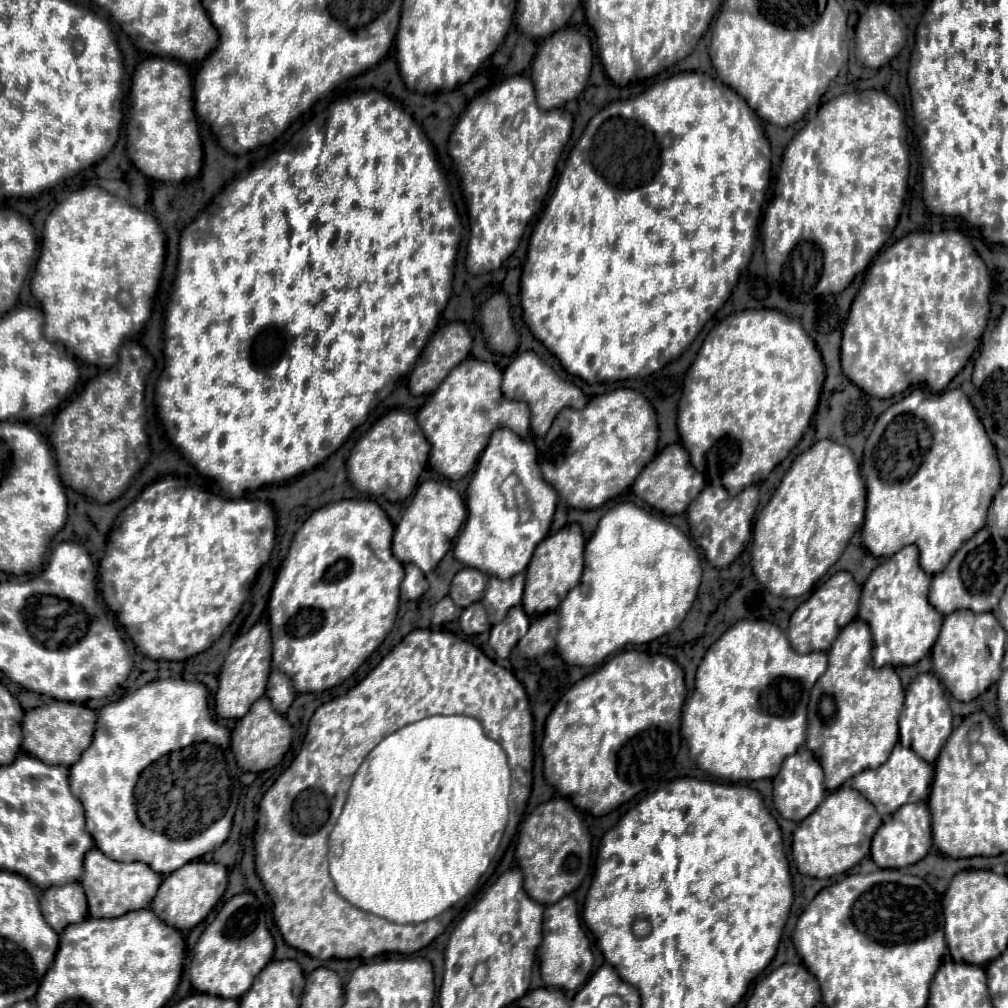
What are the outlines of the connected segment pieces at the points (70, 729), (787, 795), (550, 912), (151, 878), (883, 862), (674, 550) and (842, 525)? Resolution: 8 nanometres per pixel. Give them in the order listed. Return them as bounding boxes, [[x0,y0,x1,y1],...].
[[23,700,97,766],[773,746,827,822],[539,896,593,990],[81,848,161,918],[871,802,931,868],[555,502,701,666],[751,438,865,598]]

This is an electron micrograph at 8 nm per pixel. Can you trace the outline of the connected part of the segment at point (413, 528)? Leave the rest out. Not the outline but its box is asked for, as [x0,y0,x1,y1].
[393,481,467,572]

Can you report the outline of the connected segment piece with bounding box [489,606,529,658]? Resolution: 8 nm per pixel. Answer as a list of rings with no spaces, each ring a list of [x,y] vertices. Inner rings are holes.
[[[515,606],[509,610],[503,622],[493,626],[489,646],[497,652],[499,658],[507,658],[517,640],[527,632],[527,628],[529,628],[529,616],[523,612],[521,606]]]

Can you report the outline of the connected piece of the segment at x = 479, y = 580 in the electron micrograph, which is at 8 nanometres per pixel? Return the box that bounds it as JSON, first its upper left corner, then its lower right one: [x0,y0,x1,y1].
[449,568,487,608]

